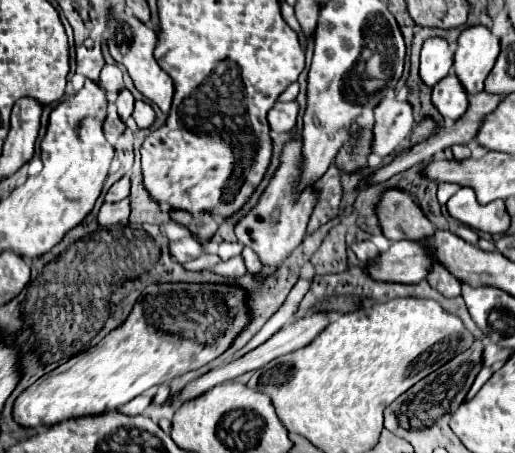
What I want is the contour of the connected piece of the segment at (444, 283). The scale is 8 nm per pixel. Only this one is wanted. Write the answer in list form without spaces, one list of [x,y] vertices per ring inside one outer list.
[[[436,264],[432,268],[432,272],[428,274],[428,282],[434,290],[438,290],[446,298],[460,296],[460,282],[448,270],[444,270],[440,264]]]

